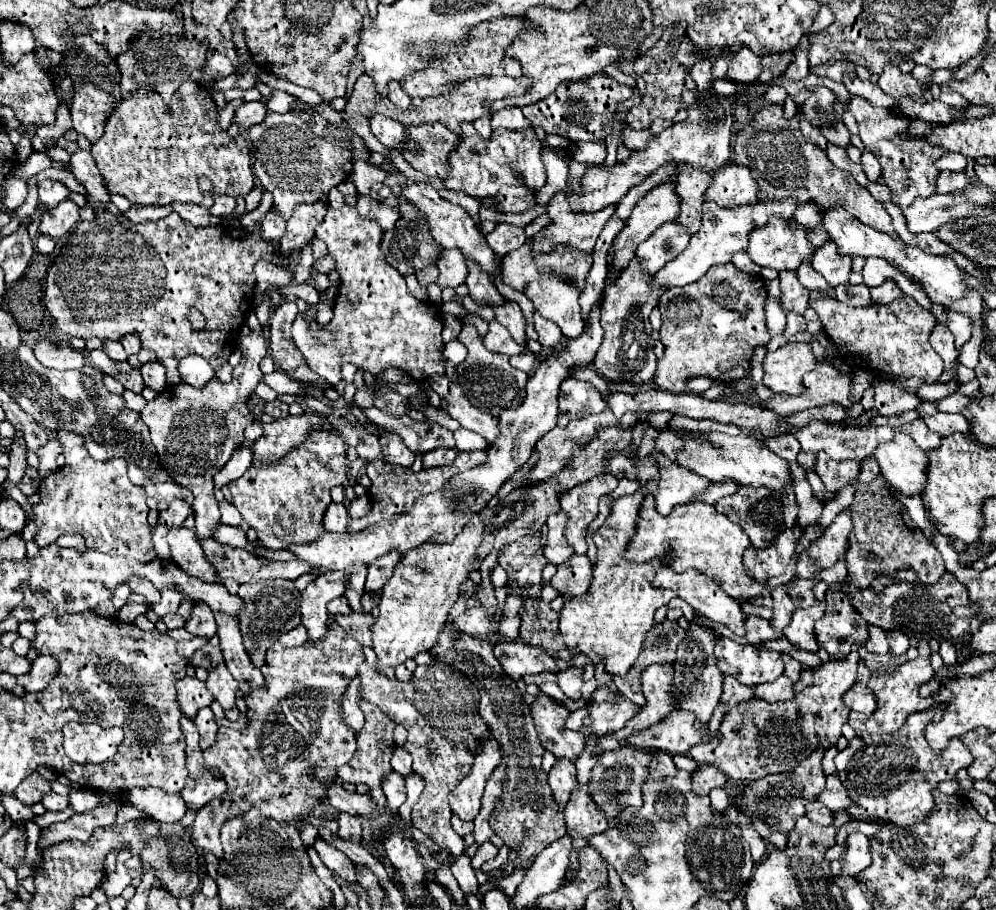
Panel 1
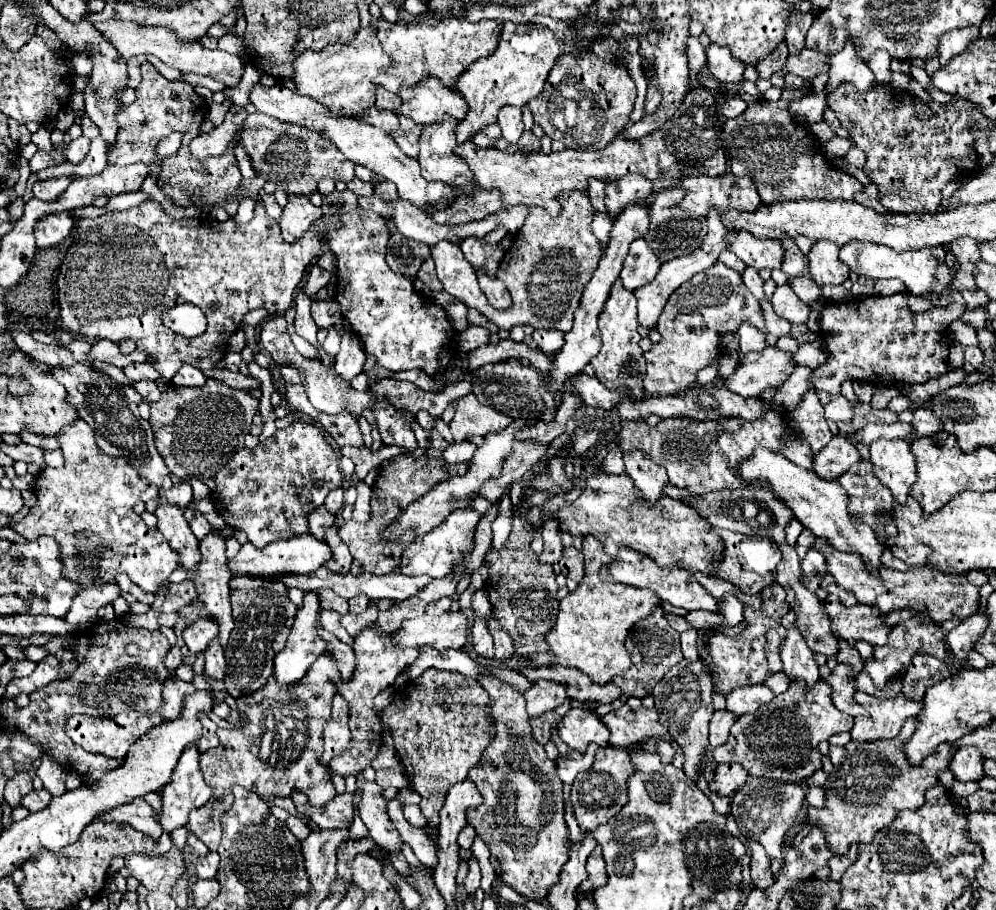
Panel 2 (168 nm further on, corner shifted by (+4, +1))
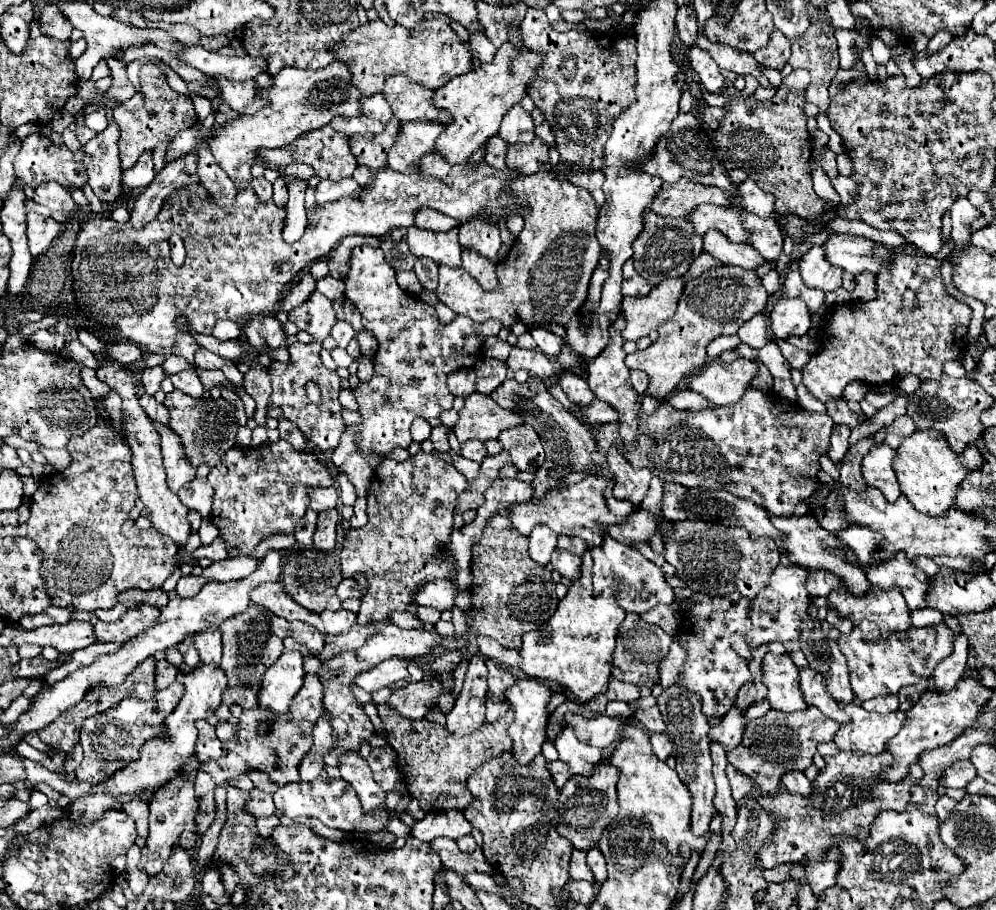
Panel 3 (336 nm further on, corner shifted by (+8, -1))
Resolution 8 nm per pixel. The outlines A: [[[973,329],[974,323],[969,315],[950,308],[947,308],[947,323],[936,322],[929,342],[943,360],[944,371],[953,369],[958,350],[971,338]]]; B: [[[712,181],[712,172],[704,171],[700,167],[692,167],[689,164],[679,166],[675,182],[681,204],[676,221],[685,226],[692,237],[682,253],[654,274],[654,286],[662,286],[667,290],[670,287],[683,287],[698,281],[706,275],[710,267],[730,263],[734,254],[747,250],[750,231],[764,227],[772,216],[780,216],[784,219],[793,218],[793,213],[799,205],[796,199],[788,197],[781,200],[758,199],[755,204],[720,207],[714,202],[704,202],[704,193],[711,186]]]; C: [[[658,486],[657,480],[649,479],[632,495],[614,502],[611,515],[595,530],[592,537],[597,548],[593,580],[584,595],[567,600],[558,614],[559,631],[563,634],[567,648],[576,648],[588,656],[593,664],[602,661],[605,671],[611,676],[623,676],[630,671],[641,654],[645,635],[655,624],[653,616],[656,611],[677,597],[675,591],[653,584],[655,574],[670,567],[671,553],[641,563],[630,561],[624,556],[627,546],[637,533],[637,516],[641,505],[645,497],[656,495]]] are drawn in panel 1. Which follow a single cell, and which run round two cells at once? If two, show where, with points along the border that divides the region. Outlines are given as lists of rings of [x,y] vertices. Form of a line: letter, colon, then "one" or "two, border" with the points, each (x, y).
A: two, border (946, 324), (946, 327), (953, 336), (954, 347), (957, 350)
B: two, border (703, 201), (700, 224), (693, 234)
C: one

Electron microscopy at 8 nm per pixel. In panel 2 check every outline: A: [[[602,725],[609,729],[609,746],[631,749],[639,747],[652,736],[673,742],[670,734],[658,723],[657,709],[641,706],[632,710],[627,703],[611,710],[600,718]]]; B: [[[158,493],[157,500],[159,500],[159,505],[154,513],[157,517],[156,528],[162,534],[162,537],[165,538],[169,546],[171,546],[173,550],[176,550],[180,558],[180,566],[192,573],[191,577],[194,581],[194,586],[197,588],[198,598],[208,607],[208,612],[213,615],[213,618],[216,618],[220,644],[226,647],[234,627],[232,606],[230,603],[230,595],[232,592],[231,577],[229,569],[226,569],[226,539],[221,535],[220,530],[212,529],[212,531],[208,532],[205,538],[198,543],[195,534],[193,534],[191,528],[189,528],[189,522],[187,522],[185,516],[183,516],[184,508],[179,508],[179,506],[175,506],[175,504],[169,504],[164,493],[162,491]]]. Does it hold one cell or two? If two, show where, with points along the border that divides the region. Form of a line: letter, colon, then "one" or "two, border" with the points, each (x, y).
A: one
B: two, border (199, 543), (200, 559), (195, 569), (191, 572)

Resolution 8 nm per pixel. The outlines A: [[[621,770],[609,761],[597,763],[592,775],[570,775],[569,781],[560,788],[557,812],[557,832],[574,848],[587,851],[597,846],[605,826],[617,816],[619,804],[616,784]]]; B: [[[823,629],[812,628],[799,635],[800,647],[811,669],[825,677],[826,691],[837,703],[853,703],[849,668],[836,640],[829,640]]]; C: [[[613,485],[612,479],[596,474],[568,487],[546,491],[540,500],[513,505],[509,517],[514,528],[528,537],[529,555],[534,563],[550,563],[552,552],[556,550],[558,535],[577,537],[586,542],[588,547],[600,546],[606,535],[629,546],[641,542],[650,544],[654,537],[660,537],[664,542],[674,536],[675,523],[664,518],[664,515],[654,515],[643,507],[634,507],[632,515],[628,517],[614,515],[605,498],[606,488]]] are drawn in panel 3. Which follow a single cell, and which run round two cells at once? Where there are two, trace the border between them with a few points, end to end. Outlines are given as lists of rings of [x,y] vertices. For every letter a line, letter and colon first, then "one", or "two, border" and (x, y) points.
A: one
B: one
C: two, border (558, 534), (543, 523), (539, 523), (529, 533), (529, 536)

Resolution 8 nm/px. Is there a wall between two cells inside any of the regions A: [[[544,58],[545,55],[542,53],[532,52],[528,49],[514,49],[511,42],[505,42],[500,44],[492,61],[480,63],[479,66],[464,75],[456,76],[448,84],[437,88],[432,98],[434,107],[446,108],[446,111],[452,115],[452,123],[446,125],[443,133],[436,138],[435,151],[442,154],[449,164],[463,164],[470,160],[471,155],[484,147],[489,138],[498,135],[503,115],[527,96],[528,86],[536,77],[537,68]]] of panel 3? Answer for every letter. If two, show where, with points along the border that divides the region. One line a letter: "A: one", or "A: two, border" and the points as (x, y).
A: one

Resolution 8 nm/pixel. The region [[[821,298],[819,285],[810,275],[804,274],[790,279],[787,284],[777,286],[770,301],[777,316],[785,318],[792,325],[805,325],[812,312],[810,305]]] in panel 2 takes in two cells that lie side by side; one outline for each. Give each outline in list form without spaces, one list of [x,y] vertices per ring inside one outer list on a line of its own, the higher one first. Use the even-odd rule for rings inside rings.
[[[808,274],[790,279],[789,283],[794,294],[805,304],[811,305],[816,299],[822,298],[819,285]]]
[[[790,283],[777,286],[770,301],[773,304],[775,314],[781,318],[785,318],[792,325],[805,325],[809,318],[809,313],[812,312],[810,305],[802,302],[794,294]]]

